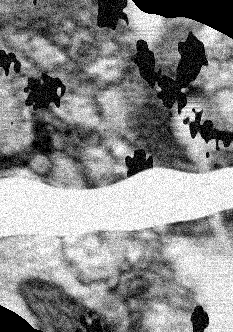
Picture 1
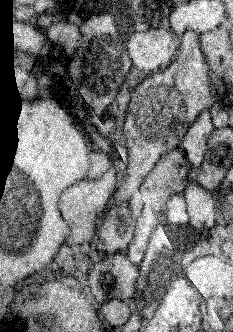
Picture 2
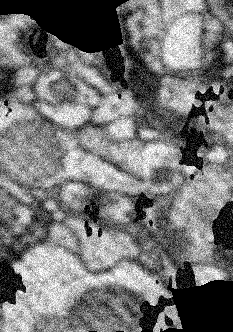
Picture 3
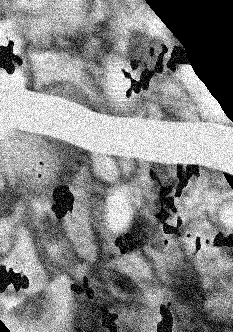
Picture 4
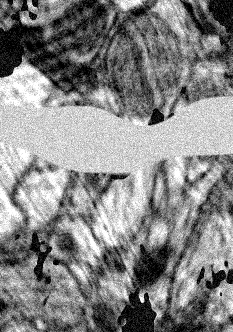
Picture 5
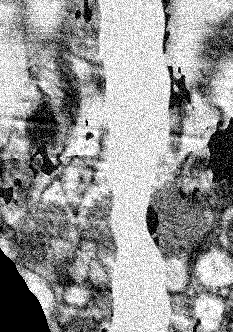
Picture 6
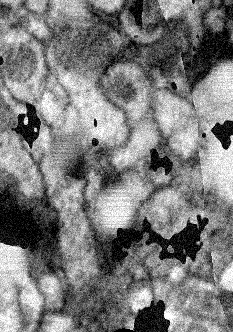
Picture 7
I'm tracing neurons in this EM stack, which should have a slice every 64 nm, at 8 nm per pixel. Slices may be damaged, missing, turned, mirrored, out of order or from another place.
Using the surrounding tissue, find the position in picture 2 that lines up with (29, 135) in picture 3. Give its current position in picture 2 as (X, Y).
(176, 112)

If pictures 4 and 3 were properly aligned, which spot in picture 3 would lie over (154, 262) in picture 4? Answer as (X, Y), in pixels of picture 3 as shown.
(158, 138)

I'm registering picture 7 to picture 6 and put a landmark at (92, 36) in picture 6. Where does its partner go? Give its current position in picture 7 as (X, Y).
(165, 219)

